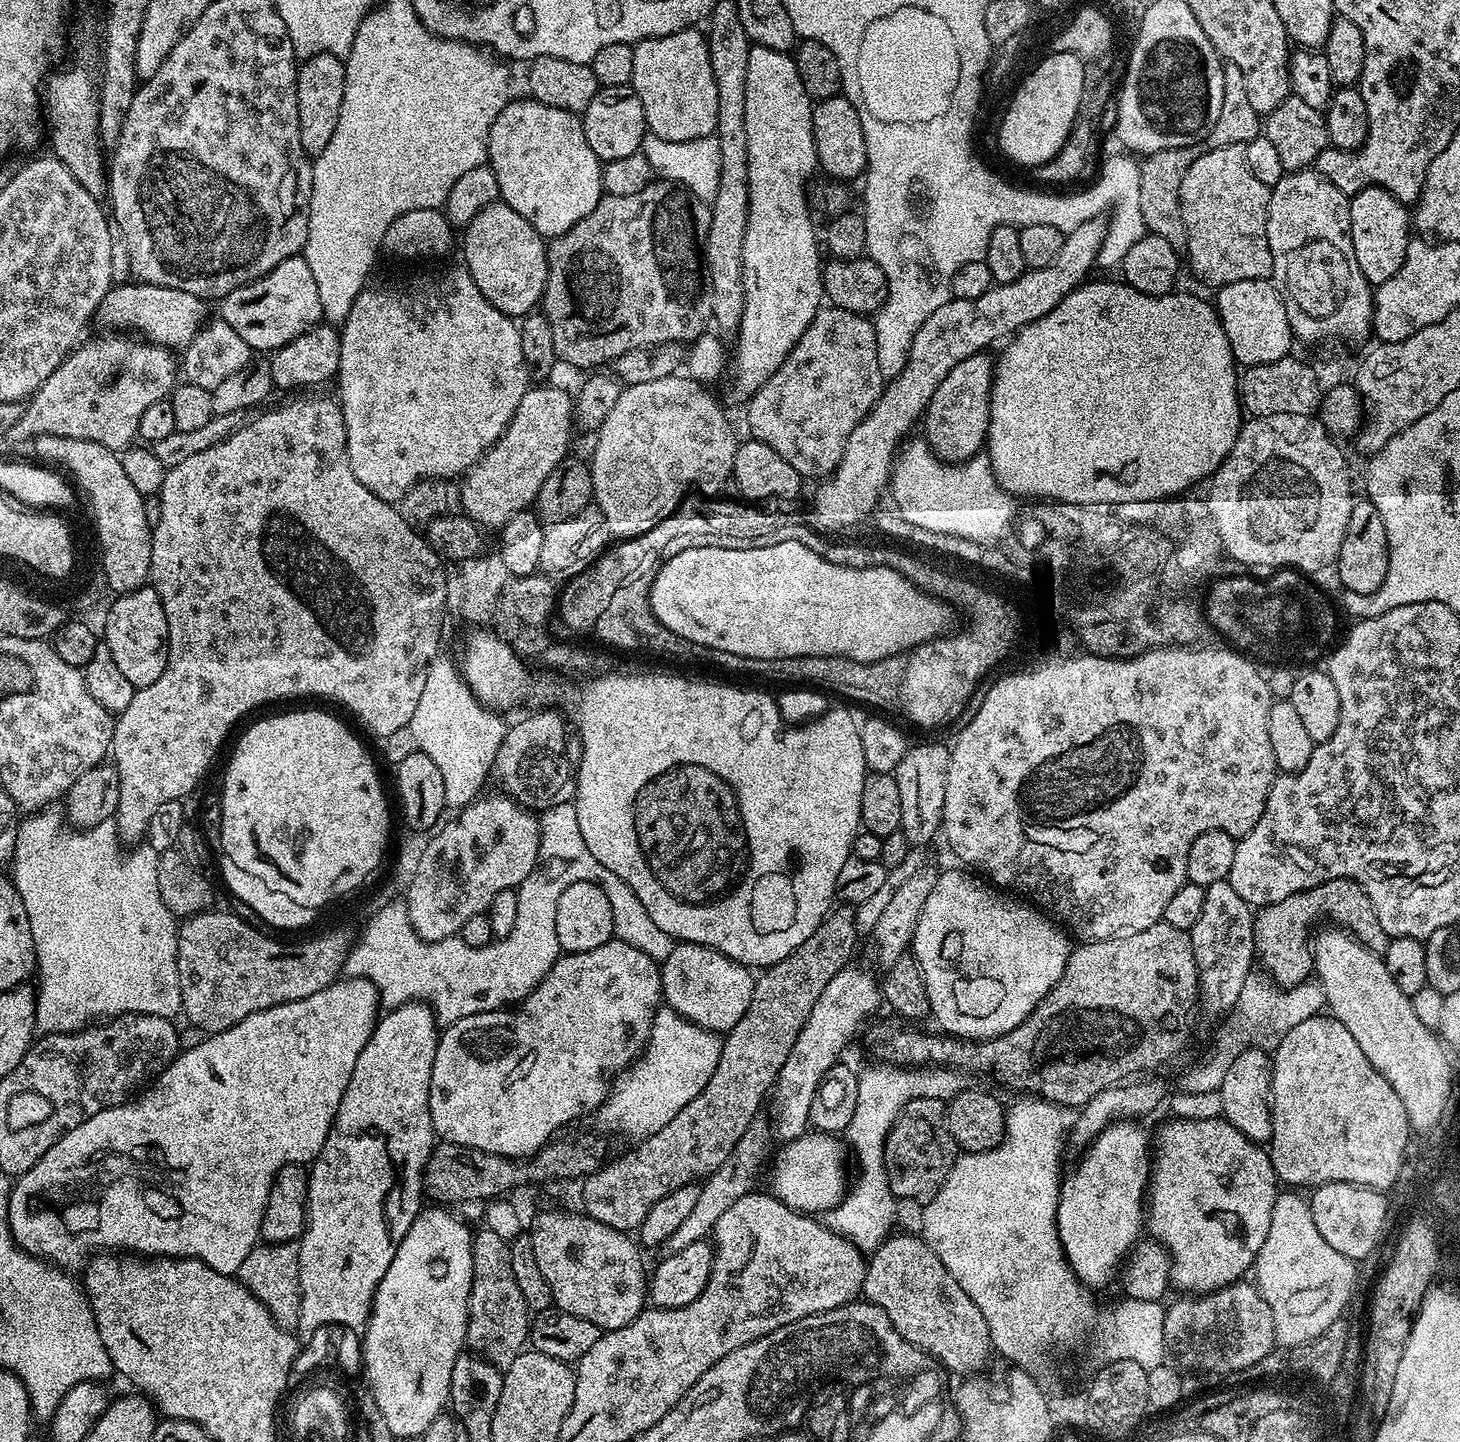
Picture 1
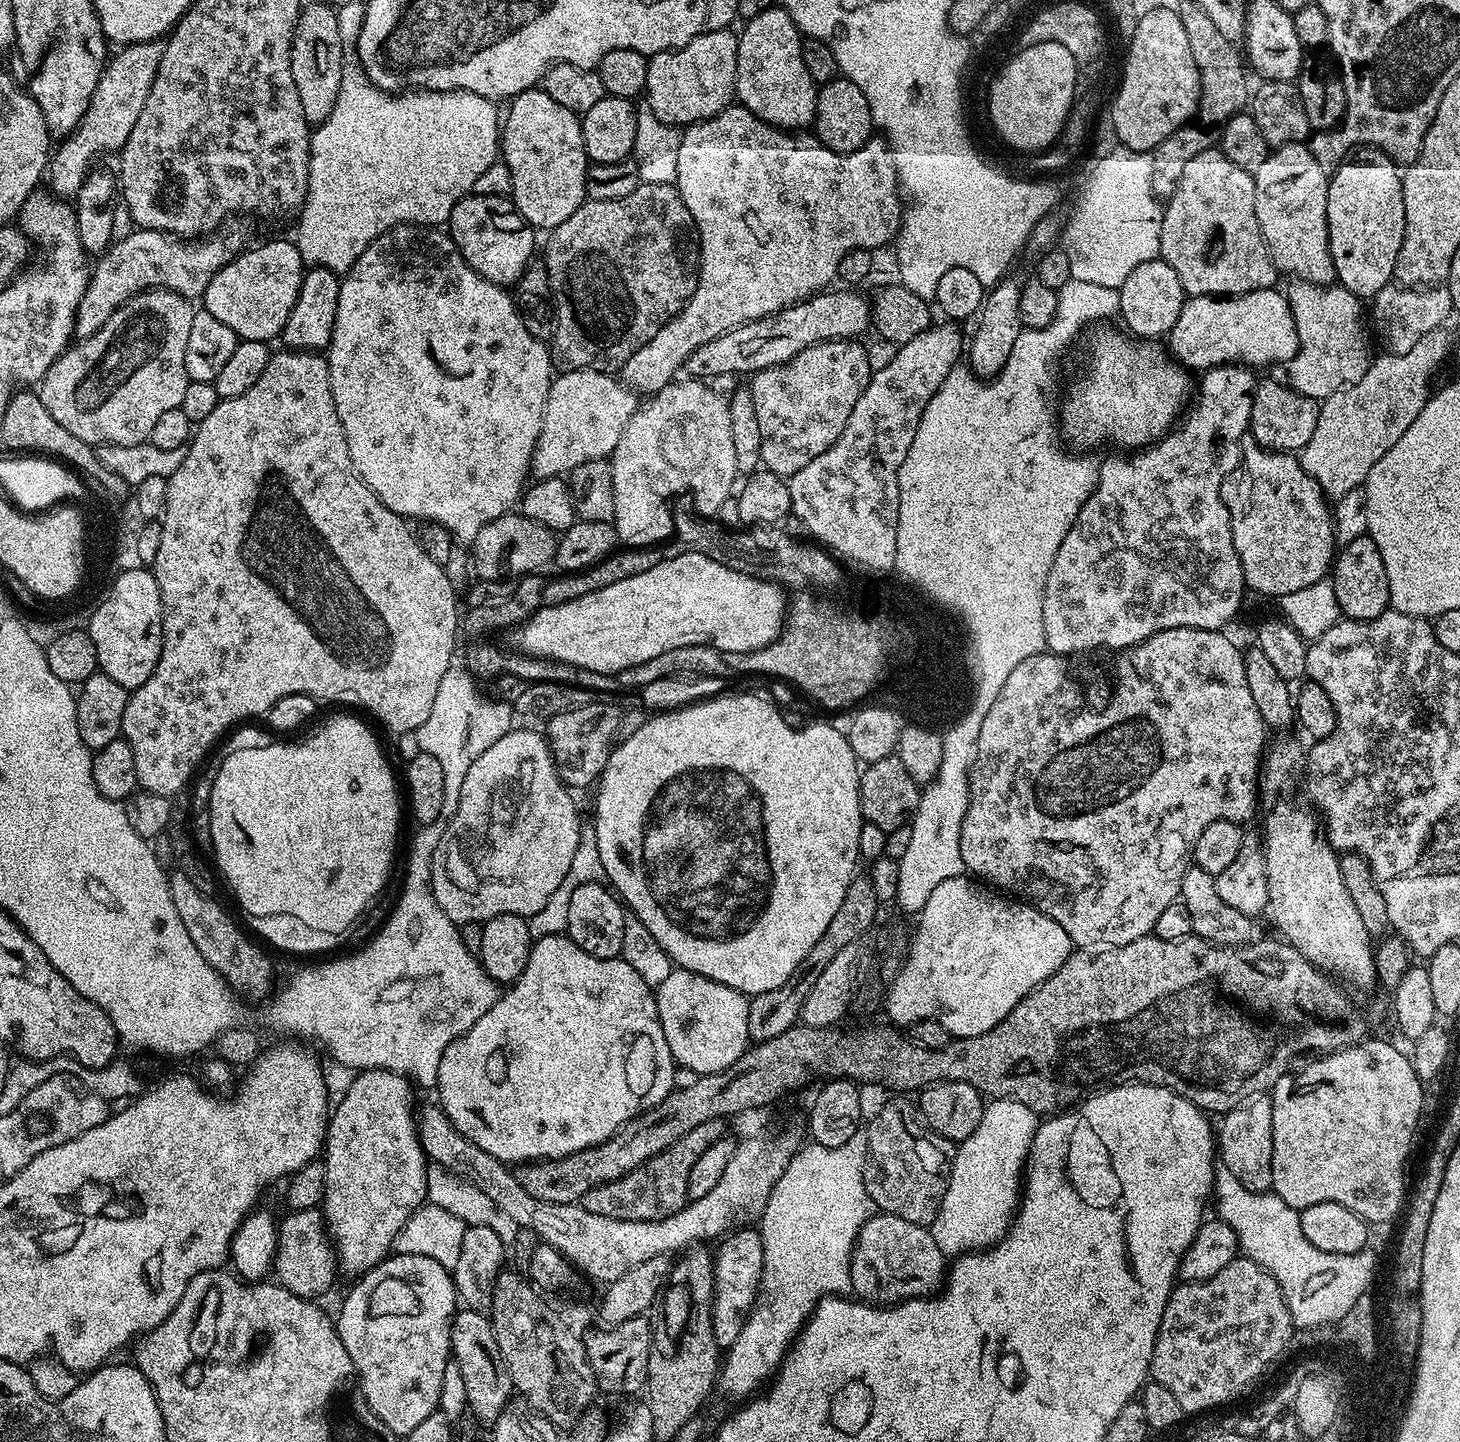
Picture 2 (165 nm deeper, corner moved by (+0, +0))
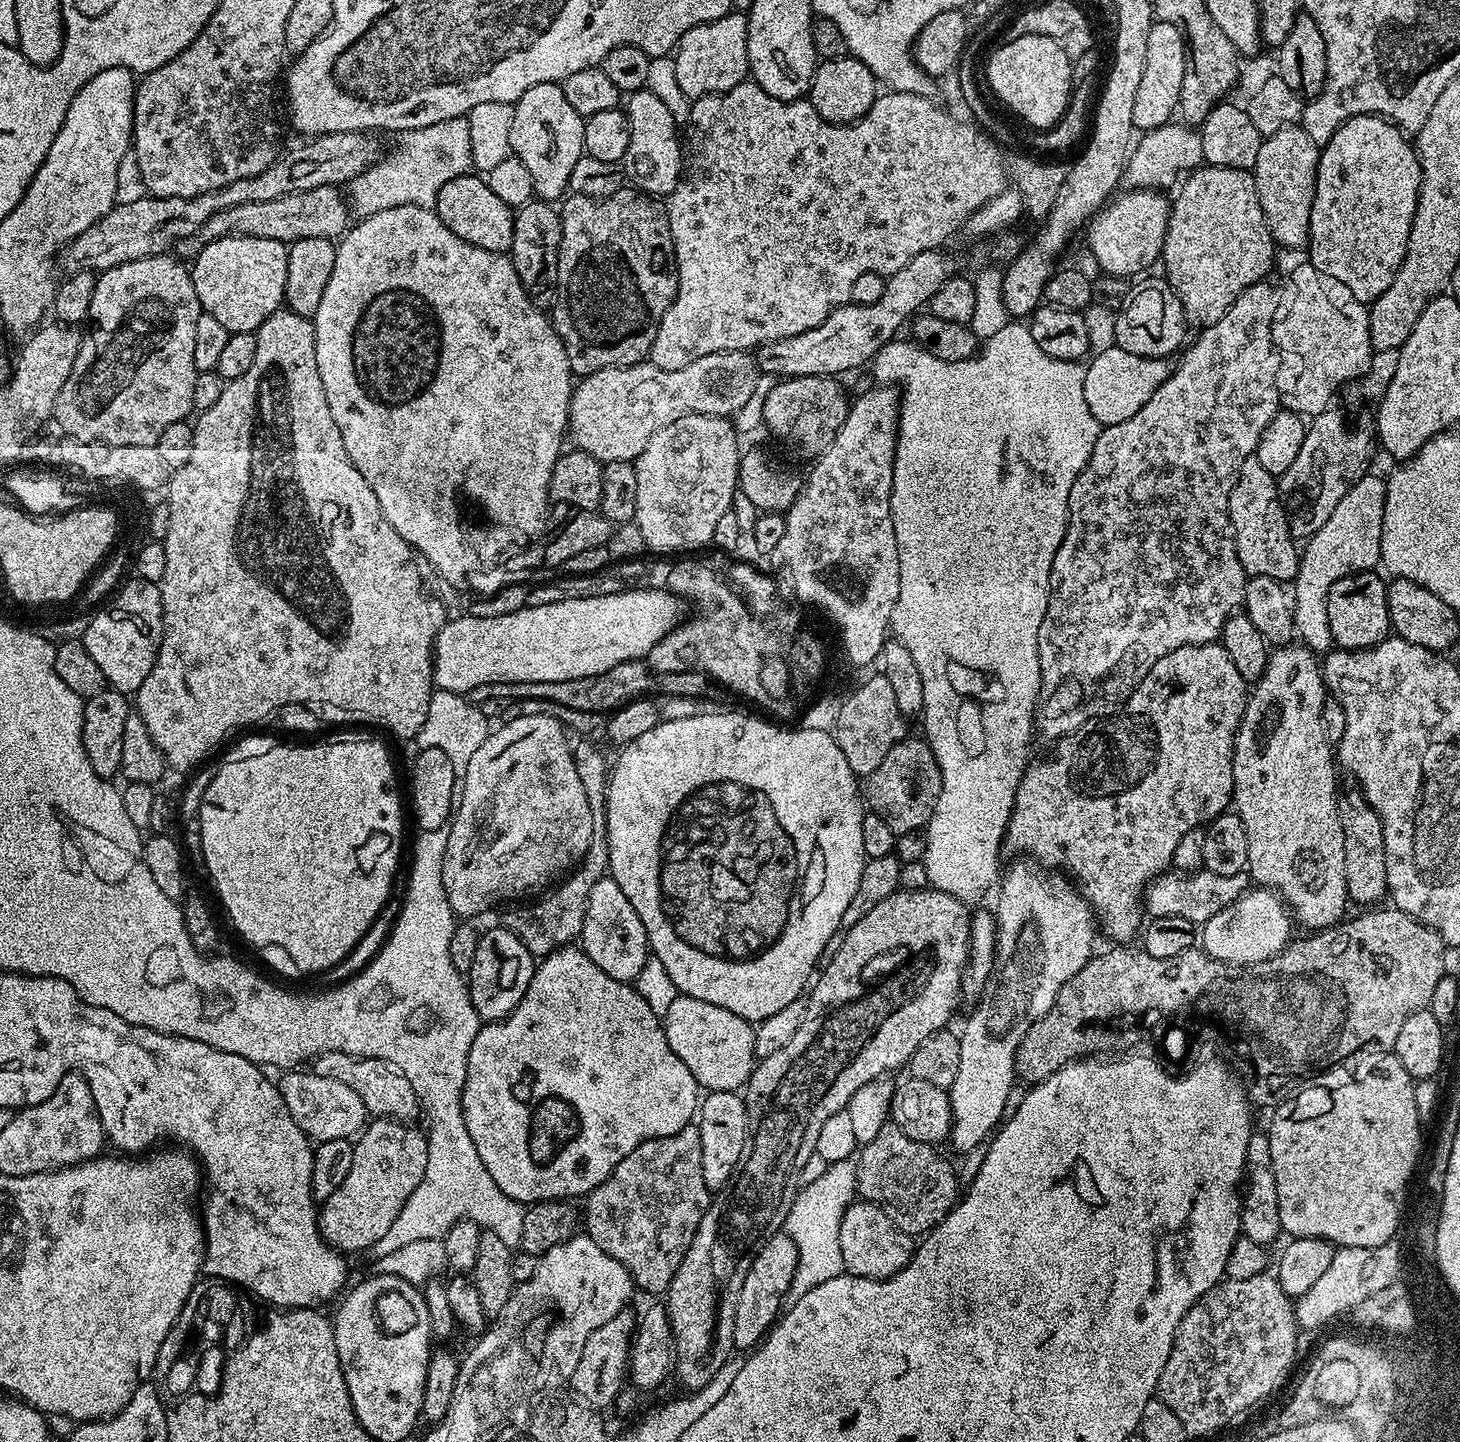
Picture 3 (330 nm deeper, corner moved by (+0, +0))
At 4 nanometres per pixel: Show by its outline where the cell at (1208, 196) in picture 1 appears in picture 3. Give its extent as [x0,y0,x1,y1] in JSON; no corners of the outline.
[1162,164,1278,330]

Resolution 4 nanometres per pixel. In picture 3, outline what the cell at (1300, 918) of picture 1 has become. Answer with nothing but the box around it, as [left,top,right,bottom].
[1340,790,1388,906]

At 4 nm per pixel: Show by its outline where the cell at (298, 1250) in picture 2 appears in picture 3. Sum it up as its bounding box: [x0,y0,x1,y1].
[318,1118,428,1254]

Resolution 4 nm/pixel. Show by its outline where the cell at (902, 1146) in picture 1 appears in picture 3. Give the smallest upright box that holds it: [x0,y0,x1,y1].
[856,1123,958,1238]

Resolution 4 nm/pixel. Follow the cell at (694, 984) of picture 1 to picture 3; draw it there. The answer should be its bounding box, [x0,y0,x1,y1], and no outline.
[662,995,756,1092]

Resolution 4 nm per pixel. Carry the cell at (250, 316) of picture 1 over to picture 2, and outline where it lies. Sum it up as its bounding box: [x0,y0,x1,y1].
[202,239,306,342]

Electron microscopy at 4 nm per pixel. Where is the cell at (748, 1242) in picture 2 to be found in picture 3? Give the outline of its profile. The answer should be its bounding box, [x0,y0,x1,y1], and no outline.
[733,1230,798,1349]

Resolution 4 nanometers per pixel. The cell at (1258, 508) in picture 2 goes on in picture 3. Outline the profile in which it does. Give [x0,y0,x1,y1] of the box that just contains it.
[1228,460,1301,582]

